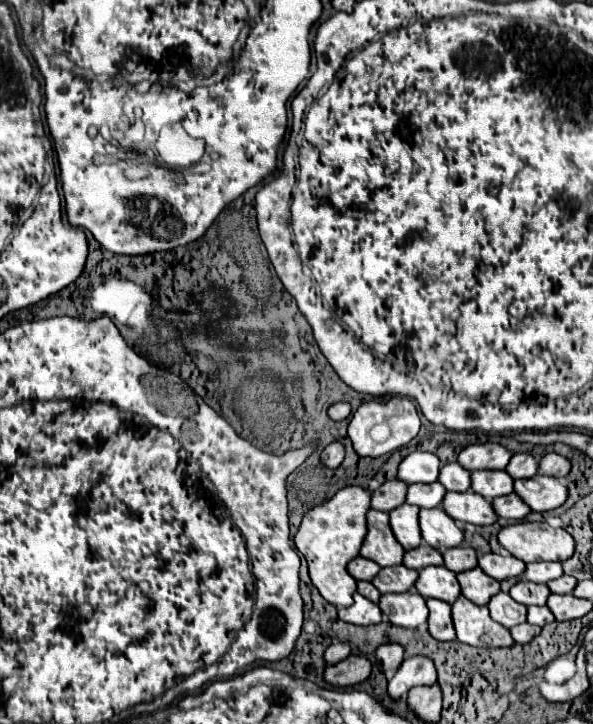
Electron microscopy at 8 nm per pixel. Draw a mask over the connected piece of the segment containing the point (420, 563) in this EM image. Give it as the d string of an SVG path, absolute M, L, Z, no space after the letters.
M421 544L417 546L415 550L407 550L405 552L405 558L403 558L403 564L409 566L409 568L415 568L415 570L421 570L425 566L441 566L443 564L443 556L439 550L427 546L427 544Z

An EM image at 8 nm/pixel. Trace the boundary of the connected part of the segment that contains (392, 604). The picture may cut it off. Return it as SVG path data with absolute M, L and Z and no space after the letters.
M399 592L399 594L383 594L379 600L379 608L383 610L385 618L403 628L417 628L427 620L427 604L425 598L415 592Z

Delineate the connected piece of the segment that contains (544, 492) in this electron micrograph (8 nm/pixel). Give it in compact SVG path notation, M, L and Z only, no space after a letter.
M541 472L527 480L515 480L515 492L531 506L533 512L555 510L567 500L567 484Z

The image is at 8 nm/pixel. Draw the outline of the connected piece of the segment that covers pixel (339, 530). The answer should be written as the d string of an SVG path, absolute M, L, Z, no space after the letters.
M345 486L329 502L309 510L295 534L295 548L309 564L309 576L321 596L337 608L351 606L357 590L357 580L349 576L347 564L359 556L359 548L367 536L367 512L371 510L371 496L367 488Z

